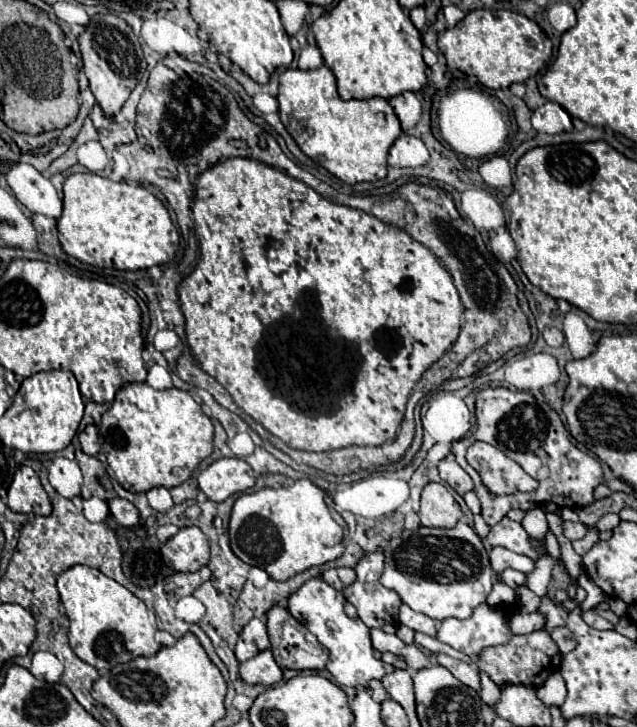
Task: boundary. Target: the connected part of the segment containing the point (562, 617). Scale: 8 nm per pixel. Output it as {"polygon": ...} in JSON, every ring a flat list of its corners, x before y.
{"polygon":[[549,597,541,599,539,611,545,613,545,617,547,617,547,627,545,627,547,631,551,631,551,629,561,627,561,625,567,623,567,611,561,605,557,605,553,599,549,599]]}

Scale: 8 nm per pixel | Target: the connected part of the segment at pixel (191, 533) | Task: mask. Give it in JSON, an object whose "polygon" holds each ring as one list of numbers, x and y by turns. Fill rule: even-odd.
{"polygon":[[181,527,160,549,169,567,181,573,199,571,209,561,209,541,199,527]]}

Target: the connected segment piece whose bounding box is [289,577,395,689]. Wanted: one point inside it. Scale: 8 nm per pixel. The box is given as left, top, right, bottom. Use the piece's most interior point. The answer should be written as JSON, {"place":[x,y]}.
{"place":[317,605]}

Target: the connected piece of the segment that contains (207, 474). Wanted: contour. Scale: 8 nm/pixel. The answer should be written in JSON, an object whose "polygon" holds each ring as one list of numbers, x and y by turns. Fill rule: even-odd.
{"polygon":[[225,457,211,463,197,475,199,489,211,501,225,501,229,495,243,493,255,485,251,465,239,457]]}

